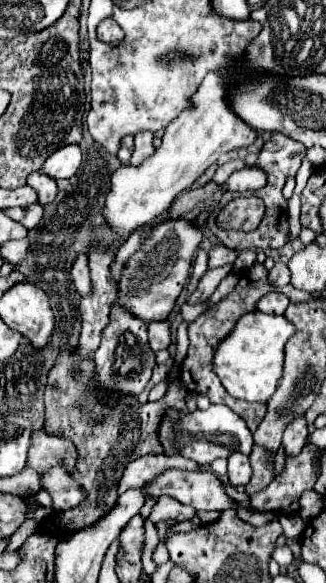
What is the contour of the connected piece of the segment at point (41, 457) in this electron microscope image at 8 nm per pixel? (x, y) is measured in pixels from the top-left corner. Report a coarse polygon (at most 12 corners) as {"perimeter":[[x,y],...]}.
{"perimeter":[[45,430],[31,434],[27,466],[45,474],[63,466],[73,474],[77,448]]}

